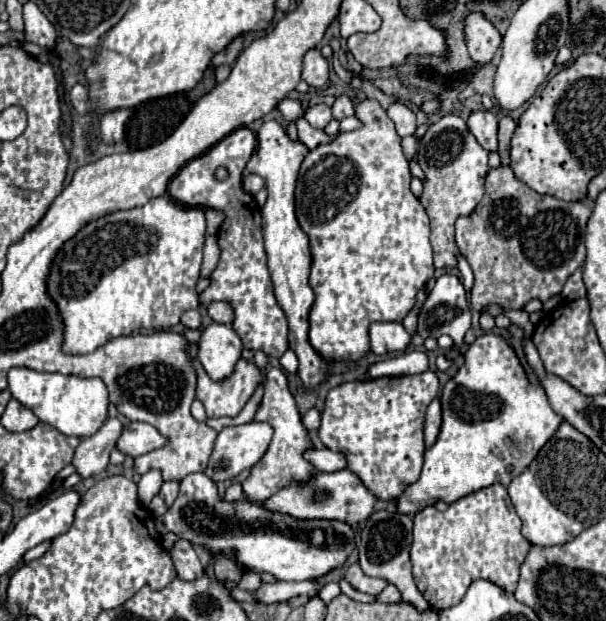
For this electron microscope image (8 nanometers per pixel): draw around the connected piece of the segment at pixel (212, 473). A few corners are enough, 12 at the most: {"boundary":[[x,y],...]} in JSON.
{"boundary":[[266,423],[218,433],[206,475],[232,481],[266,453]]}

